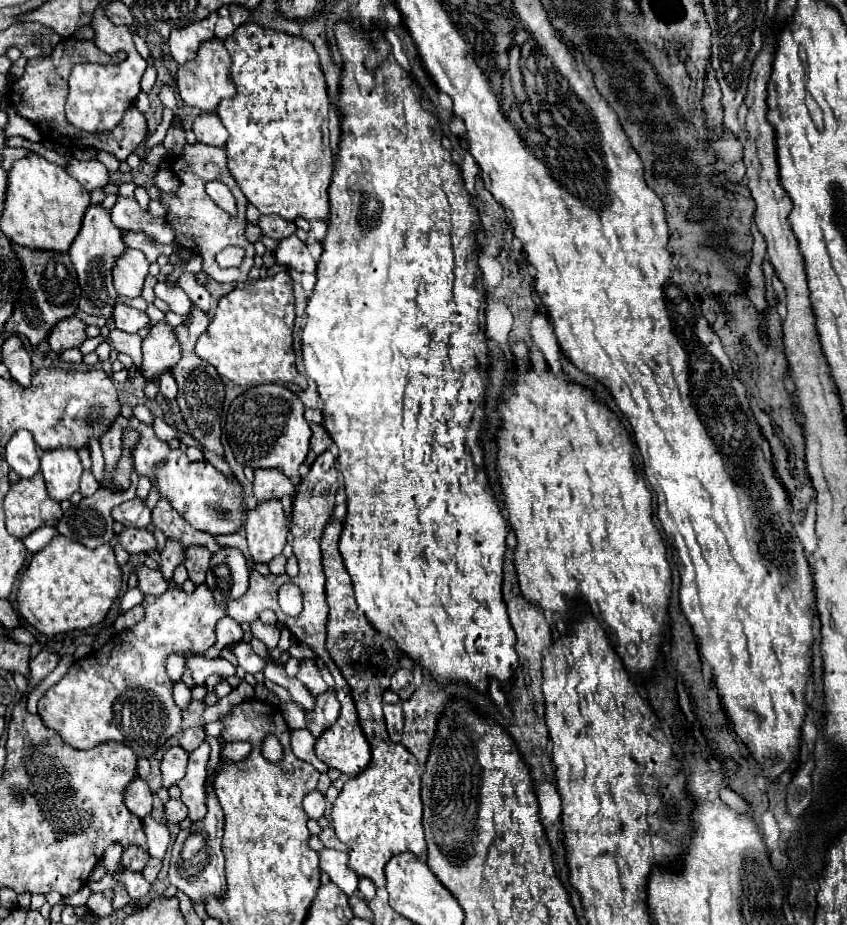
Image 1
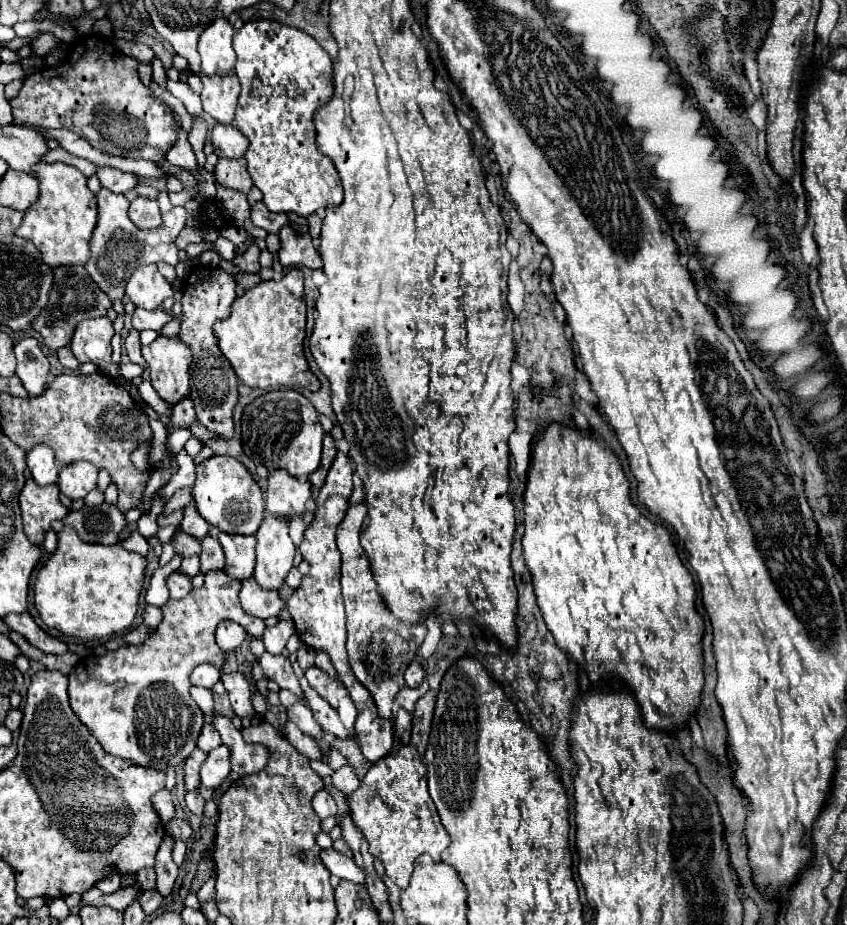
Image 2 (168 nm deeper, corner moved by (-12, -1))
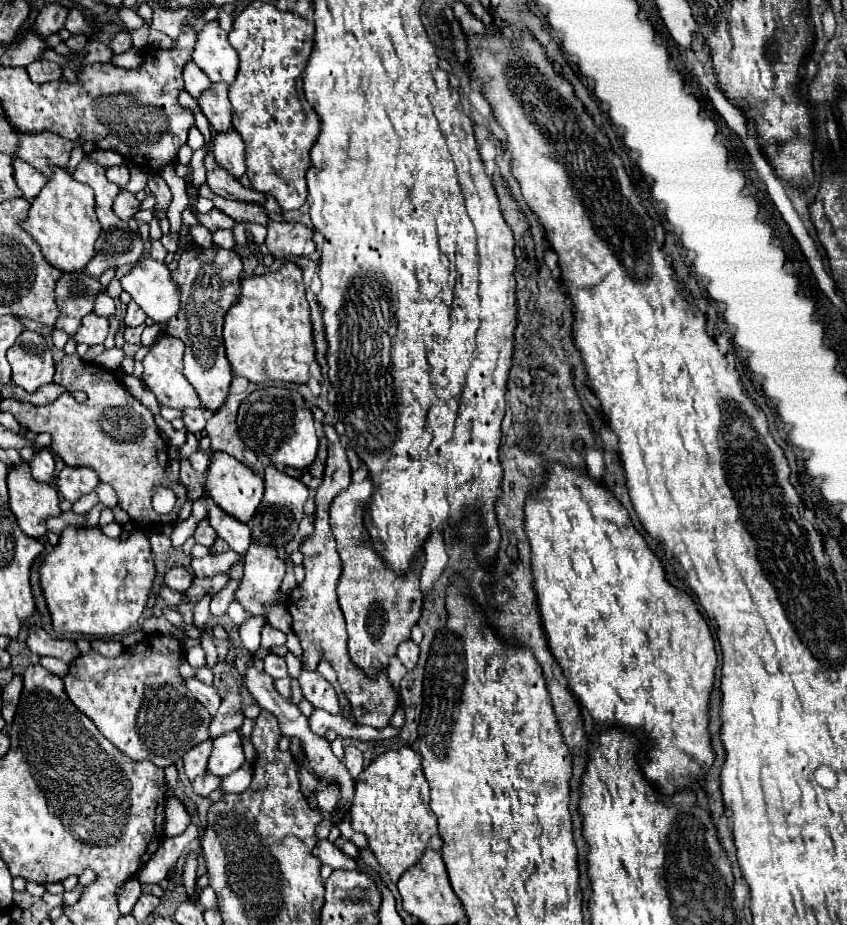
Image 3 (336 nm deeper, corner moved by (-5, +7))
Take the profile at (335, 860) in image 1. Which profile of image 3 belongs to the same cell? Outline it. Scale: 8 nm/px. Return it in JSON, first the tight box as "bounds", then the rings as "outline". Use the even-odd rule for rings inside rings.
{"bounds":[312,839,358,869],"outline":[[[320,839],[316,843],[316,847],[312,849],[314,857],[318,857],[324,865],[330,865],[332,869],[358,869],[356,859],[346,857],[334,843],[330,843],[328,839]]]}

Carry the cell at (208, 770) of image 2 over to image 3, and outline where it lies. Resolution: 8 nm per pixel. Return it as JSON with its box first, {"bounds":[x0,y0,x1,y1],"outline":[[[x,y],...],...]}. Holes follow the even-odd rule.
{"bounds":[208,731,244,777],"outline":[[[232,731],[232,733],[224,733],[222,737],[214,739],[208,773],[226,777],[232,771],[240,769],[242,763],[244,763],[244,751],[242,751],[242,735],[240,733]]]}

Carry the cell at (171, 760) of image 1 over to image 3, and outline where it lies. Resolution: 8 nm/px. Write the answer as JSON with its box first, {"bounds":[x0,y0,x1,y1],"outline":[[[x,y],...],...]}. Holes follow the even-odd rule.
{"bounds":[184,741,212,781],"outline":[[[204,741],[204,743],[196,745],[196,747],[192,747],[184,755],[184,771],[186,771],[190,781],[194,781],[194,777],[198,777],[198,775],[202,775],[206,771],[210,753],[212,753],[212,741]]]}

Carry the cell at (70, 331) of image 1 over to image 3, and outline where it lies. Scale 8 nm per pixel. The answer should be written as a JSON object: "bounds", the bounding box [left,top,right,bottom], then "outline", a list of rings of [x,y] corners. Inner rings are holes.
{"bounds":[74,313,110,345],"outline":[[[90,313],[82,319],[82,329],[74,335],[76,343],[86,343],[86,345],[98,345],[104,343],[108,337],[110,321],[106,317],[100,317],[96,313]]]}

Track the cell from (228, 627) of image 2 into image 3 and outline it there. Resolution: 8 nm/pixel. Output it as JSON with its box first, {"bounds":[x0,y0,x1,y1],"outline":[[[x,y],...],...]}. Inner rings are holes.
{"bounds":[210,579,238,617],"outline":[[[230,579],[224,589],[220,589],[218,593],[214,593],[212,603],[210,603],[210,611],[212,611],[214,617],[222,617],[222,615],[226,613],[228,605],[230,605],[230,601],[232,601],[232,597],[234,597],[236,587],[238,587],[238,583],[236,583],[234,579]]]}

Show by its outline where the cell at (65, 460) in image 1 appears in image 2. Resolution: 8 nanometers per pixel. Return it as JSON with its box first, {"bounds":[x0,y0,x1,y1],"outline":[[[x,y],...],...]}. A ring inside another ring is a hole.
{"bounds":[59,461,97,499],"outline":[[[77,461],[65,465],[59,471],[59,489],[69,499],[83,499],[91,489],[97,487],[97,467],[89,461]]]}

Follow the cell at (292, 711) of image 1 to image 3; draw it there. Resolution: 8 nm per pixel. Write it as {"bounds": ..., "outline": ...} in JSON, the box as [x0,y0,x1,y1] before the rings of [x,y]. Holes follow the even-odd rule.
{"bounds":[264,653,288,679],"outline":[[[270,653],[270,655],[264,659],[264,671],[266,671],[268,675],[272,675],[274,679],[278,679],[278,677],[288,677],[284,657],[278,657],[278,655],[274,655],[274,653]]]}

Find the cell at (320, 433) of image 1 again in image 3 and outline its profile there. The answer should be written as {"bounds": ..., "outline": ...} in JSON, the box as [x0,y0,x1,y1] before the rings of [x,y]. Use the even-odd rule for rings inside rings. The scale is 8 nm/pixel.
{"bounds":[284,437,326,489],"outline":[[[320,437],[320,445],[318,445],[318,455],[314,459],[314,463],[310,467],[306,467],[304,471],[296,471],[296,469],[284,469],[288,475],[300,479],[302,483],[306,483],[310,489],[318,489],[320,481],[322,481],[322,473],[324,473],[324,465],[326,465],[326,437]]]}

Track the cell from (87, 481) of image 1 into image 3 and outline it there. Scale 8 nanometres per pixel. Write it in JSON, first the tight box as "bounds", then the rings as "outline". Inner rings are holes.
{"bounds":[72,493,98,515],"outline":[[[88,493],[88,495],[84,495],[82,499],[78,499],[78,501],[72,505],[72,511],[74,511],[76,515],[86,515],[96,503],[98,503],[98,495],[96,495],[96,493]]]}

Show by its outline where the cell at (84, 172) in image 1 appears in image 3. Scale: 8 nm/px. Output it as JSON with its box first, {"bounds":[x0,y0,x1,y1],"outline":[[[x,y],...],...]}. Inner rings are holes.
{"bounds":[106,165,130,189],"outline":[[[122,165],[122,167],[110,167],[110,169],[106,171],[106,177],[108,177],[108,181],[112,181],[112,183],[116,183],[120,189],[124,189],[126,183],[128,183],[128,179],[130,179],[130,171],[128,171],[126,165]]]}

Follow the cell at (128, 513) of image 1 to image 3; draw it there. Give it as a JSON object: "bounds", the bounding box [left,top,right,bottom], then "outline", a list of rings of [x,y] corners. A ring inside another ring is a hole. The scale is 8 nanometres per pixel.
{"bounds":[190,453,210,475],"outline":[[[194,453],[192,457],[190,457],[190,463],[192,463],[192,467],[200,473],[200,475],[204,475],[206,473],[206,469],[208,469],[208,465],[210,465],[210,455],[208,453]]]}

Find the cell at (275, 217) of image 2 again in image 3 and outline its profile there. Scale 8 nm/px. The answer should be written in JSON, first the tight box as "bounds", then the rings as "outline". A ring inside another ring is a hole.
{"bounds":[208,167,264,203],"outline":[[[216,167],[214,171],[208,173],[208,187],[216,193],[222,195],[226,199],[236,199],[236,201],[252,201],[252,203],[264,203],[264,195],[254,191],[254,189],[246,189],[240,185],[240,181],[236,181],[226,169]]]}

